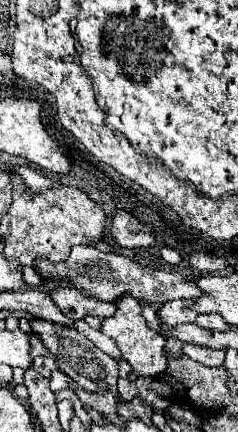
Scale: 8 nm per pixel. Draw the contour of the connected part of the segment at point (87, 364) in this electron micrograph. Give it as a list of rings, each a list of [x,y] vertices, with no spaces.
[[[30,321],[32,323],[32,331],[40,333],[44,345],[50,349],[50,353],[54,357],[58,357],[58,367],[72,377],[78,385],[82,385],[84,389],[90,391],[98,391],[98,389],[116,389],[116,379],[118,379],[118,361],[108,357],[106,353],[102,353],[92,341],[88,341],[84,335],[80,335],[76,329],[72,327],[64,327],[64,325],[54,325],[50,321]]]

